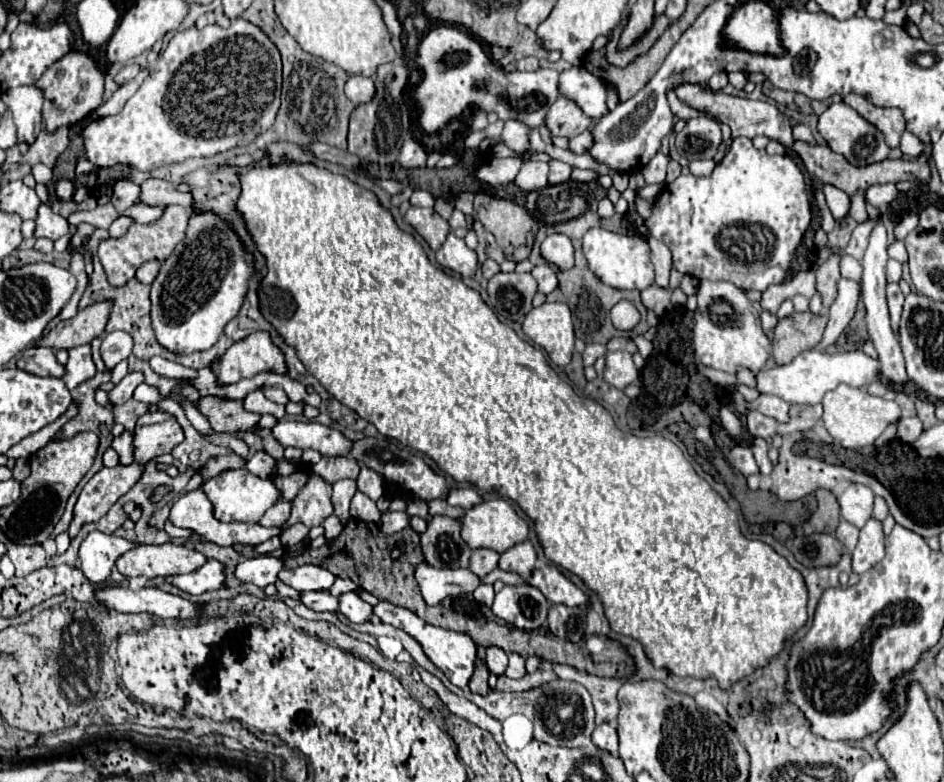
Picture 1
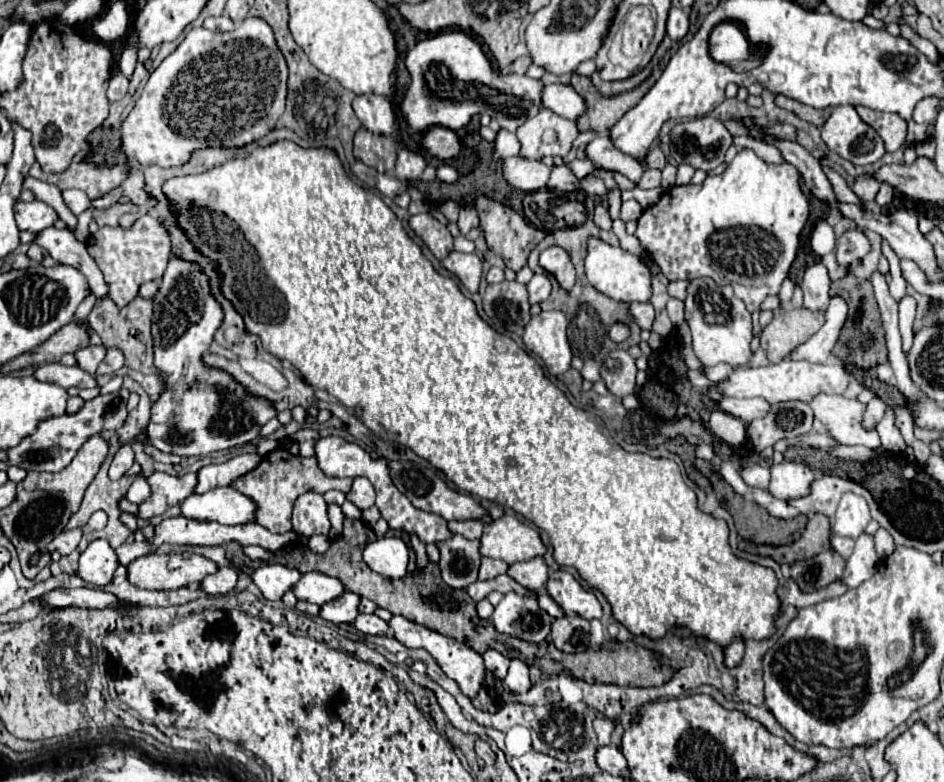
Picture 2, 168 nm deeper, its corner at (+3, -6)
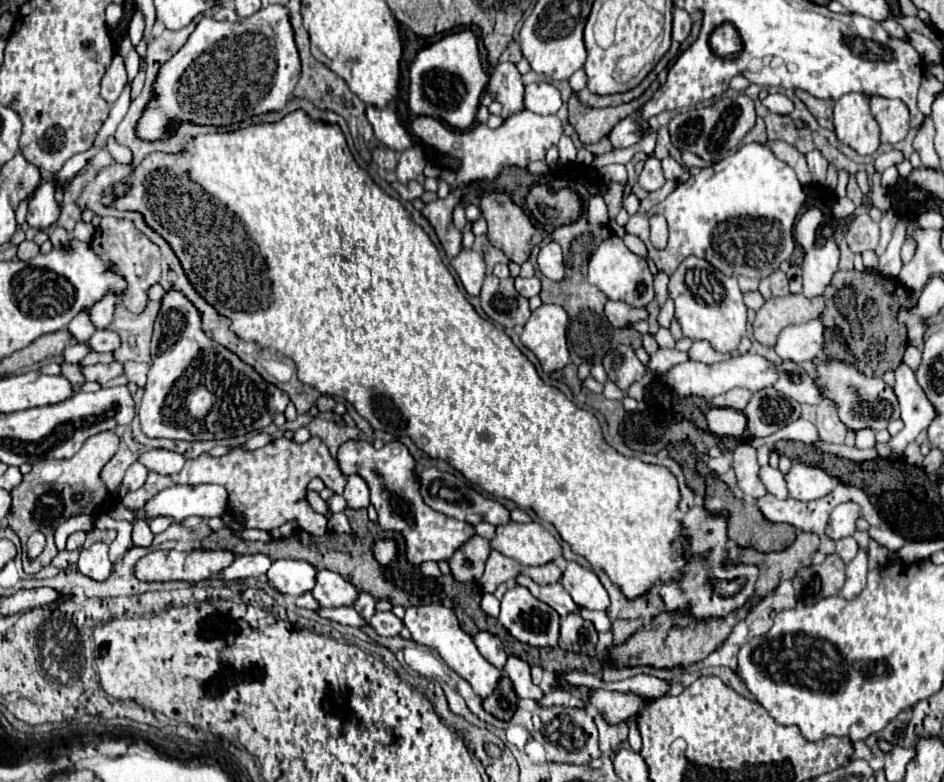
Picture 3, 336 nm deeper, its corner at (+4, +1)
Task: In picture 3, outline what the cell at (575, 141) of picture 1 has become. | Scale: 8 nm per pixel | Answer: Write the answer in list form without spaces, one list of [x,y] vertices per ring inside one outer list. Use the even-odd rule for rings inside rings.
[[[627,116],[625,120],[621,120],[621,122],[613,128],[613,132],[609,132],[607,138],[611,140],[613,148],[627,148],[627,146],[639,142],[641,130],[647,128],[647,122],[643,122],[641,126],[637,126],[637,124],[635,124],[635,118],[637,118],[637,116]]]

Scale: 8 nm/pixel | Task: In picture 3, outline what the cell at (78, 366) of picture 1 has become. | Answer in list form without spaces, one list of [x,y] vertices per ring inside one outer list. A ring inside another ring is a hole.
[[[97,330],[87,342],[85,346],[89,346],[93,352],[113,352],[119,346],[119,336],[111,330]]]

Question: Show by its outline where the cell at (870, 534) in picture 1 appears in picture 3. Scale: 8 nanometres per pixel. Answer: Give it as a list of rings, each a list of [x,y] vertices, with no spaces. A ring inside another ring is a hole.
[[[859,548],[857,556],[847,564],[847,580],[841,588],[841,596],[845,596],[847,600],[855,598],[865,588],[865,578],[867,578],[867,552]]]

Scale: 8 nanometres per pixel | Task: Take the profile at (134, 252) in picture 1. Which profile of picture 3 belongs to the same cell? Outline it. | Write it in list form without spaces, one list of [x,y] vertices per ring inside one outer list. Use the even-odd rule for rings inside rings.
[[[101,218],[99,228],[93,234],[91,248],[101,260],[111,262],[113,272],[127,282],[125,292],[121,292],[121,304],[131,310],[133,314],[143,312],[147,302],[147,288],[157,284],[161,278],[161,252],[159,246],[153,244],[143,232],[139,232],[131,220],[117,220],[117,218]]]

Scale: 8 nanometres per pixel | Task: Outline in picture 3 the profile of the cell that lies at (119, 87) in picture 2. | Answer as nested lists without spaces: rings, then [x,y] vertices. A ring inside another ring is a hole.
[[[115,54],[111,66],[107,68],[107,72],[105,72],[103,80],[101,80],[101,96],[109,104],[113,104],[119,98],[125,82],[127,82],[127,72],[125,72],[123,58],[121,58],[121,54]]]

